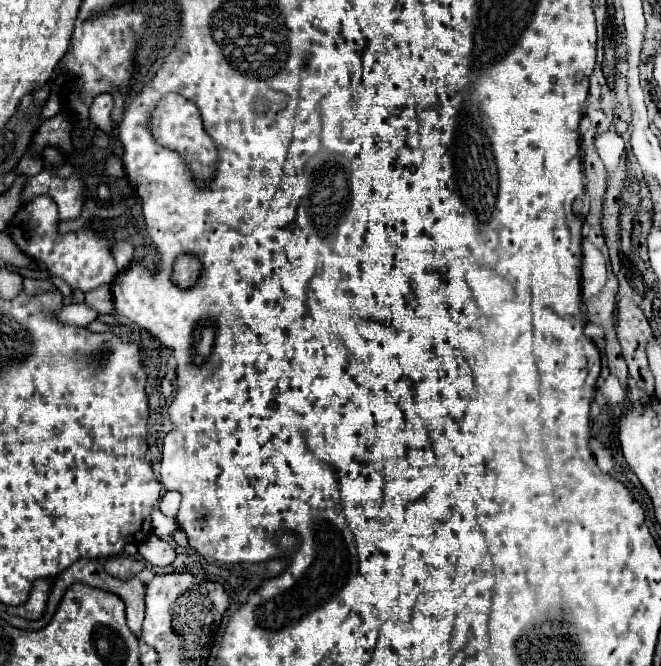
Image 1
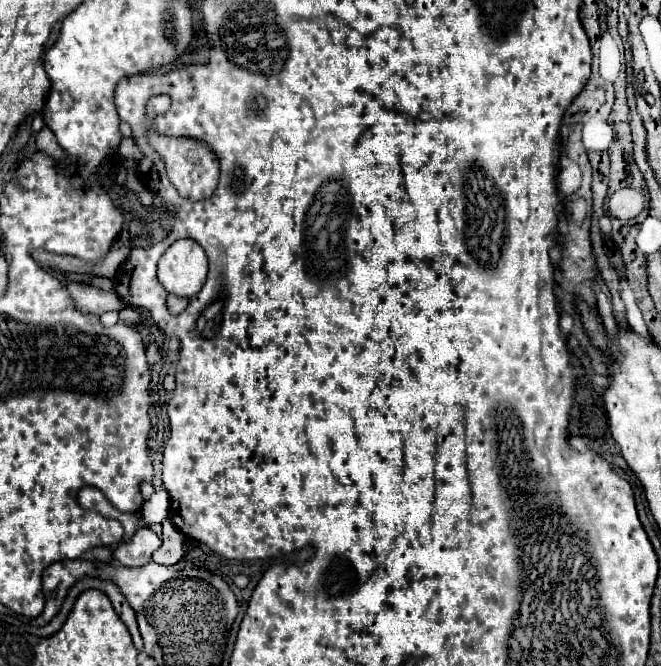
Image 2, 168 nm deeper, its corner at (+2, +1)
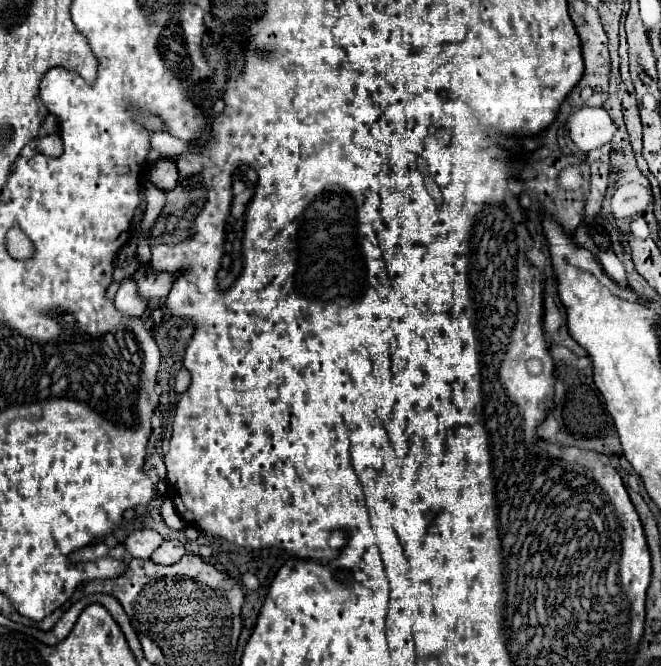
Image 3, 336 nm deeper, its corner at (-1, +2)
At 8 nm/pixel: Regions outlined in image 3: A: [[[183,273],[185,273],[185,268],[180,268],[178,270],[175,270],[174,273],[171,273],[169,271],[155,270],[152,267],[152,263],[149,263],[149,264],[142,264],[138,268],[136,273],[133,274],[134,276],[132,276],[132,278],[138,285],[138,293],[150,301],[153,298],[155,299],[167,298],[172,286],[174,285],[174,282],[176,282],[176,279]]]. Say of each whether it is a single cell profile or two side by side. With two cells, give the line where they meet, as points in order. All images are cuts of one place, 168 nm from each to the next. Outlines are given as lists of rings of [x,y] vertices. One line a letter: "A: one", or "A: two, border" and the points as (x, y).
A: one

